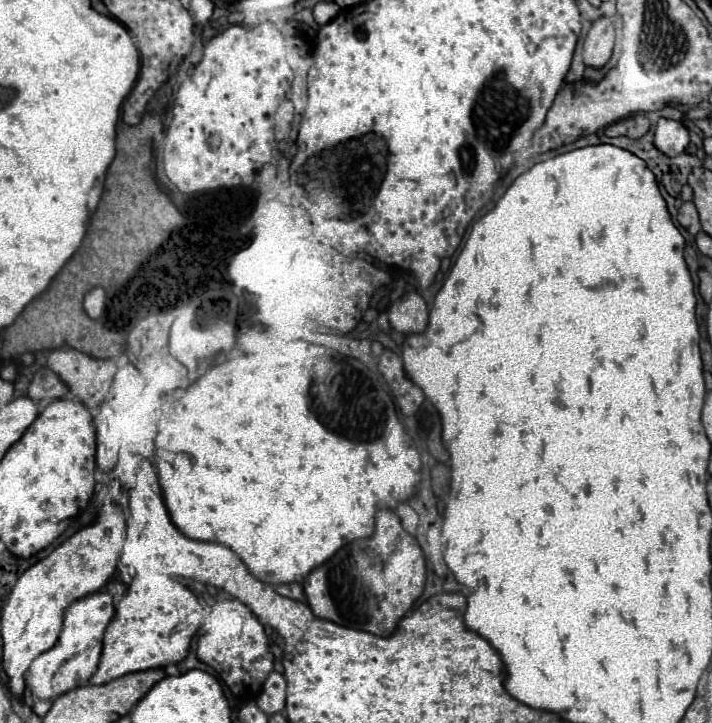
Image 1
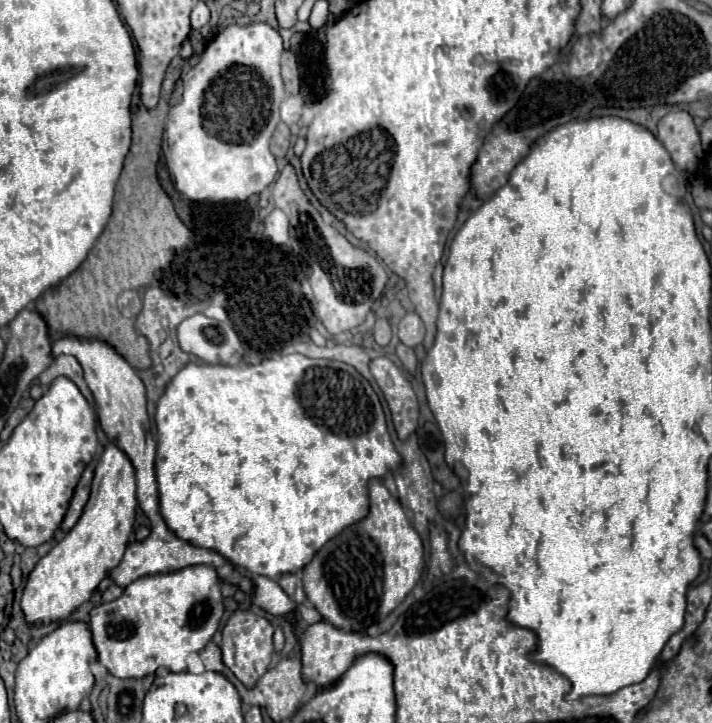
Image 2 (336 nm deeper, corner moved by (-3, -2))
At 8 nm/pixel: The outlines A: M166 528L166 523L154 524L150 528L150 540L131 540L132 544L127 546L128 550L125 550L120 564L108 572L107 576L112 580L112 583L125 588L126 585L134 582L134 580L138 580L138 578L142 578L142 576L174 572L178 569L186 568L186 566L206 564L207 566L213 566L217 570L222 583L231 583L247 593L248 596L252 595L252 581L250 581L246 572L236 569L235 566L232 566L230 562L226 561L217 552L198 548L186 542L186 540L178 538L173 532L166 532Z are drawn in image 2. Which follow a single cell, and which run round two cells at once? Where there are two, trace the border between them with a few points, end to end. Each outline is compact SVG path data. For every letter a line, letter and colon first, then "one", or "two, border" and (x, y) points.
A: one

